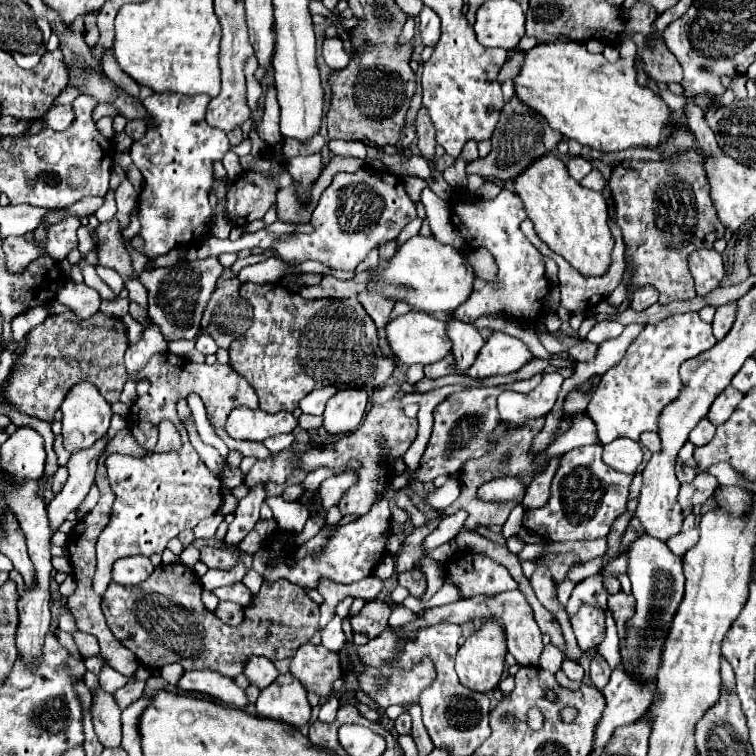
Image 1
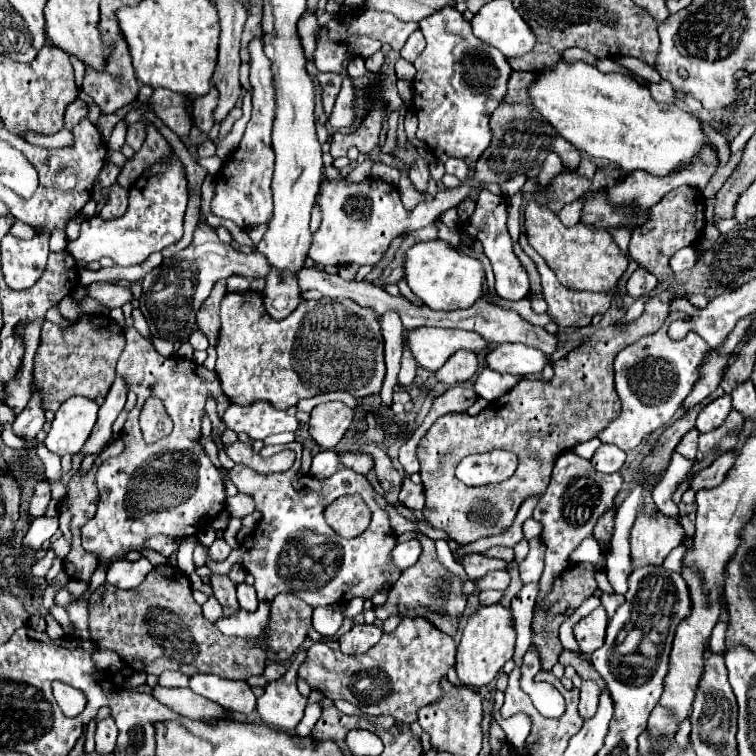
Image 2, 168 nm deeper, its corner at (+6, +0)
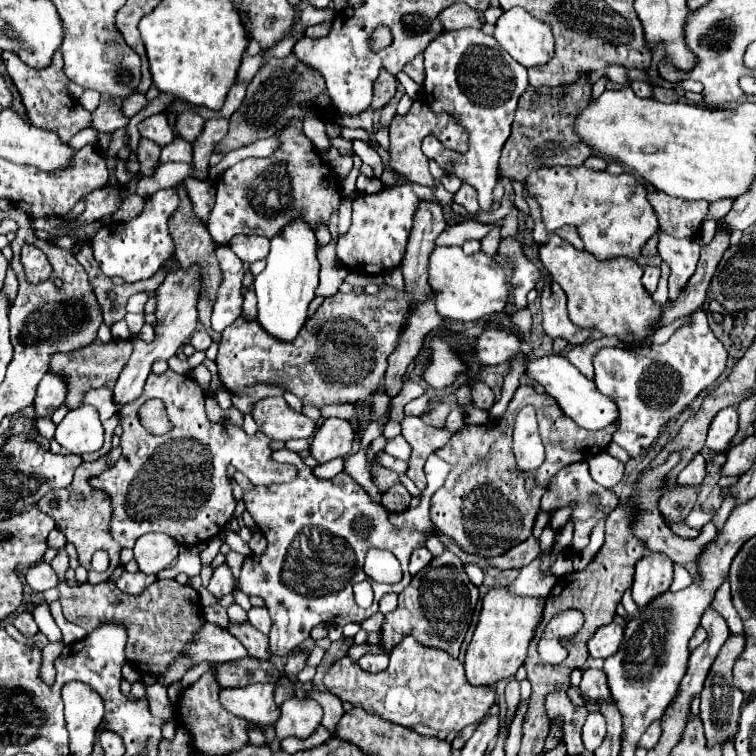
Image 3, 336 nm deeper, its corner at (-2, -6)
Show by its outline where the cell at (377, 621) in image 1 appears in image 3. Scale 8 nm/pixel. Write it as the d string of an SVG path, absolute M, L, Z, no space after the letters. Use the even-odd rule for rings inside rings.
M385 652L381 654L365 654L359 658L359 666L367 672L381 672L381 668L385 668L389 664L389 656Z

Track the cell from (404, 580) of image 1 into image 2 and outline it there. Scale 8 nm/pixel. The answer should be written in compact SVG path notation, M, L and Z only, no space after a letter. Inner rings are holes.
M413 534L409 538L417 538L423 546L423 552L421 552L417 564L403 570L397 584L387 592L387 596L389 596L387 602L383 606L375 608L375 616L379 620L387 620L393 614L427 618L433 626L437 626L437 630L453 636L459 626L459 618L463 616L465 604L467 604L467 596L463 594L463 580L453 574L453 582L451 582L451 572L439 562L437 552L435 552L435 542L431 538L427 538L425 534Z

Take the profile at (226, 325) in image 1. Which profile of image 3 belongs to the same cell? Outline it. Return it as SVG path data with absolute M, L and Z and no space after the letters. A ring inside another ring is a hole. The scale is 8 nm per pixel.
M181 184L177 186L179 188L179 196L181 196L181 208L179 212L175 212L175 216L171 216L171 234L173 234L173 240L177 244L177 250L175 250L175 256L179 260L179 266L191 266L193 262L197 262L201 268L203 268L203 292L201 292L201 300L199 300L199 320L205 328L211 328L211 310L213 310L213 304L217 300L217 290L223 282L223 274L221 274L221 268L215 260L215 254L213 252L213 242L211 242L211 234L207 232L207 228L203 224L199 224L197 216L193 216L193 208L191 208L191 202L187 200L187 194L183 192Z

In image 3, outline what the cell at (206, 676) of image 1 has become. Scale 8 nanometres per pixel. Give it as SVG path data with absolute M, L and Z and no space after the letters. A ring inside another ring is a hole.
M251 684L247 688L221 688L219 702L231 714L263 726L279 718L279 706L273 700L273 684Z

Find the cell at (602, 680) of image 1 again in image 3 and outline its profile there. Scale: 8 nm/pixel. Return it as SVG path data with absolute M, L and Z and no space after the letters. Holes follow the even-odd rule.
M589 712L585 724L583 724L583 744L585 750L593 752L605 736L605 718L601 712Z

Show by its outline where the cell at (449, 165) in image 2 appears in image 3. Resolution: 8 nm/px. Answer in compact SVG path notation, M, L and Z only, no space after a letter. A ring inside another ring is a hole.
M463 182L461 184L461 188L459 188L459 192L455 194L455 202L457 204L461 204L467 212L479 212L479 204L477 204L477 192L475 192L475 188L471 186L471 184L467 184L467 182Z

